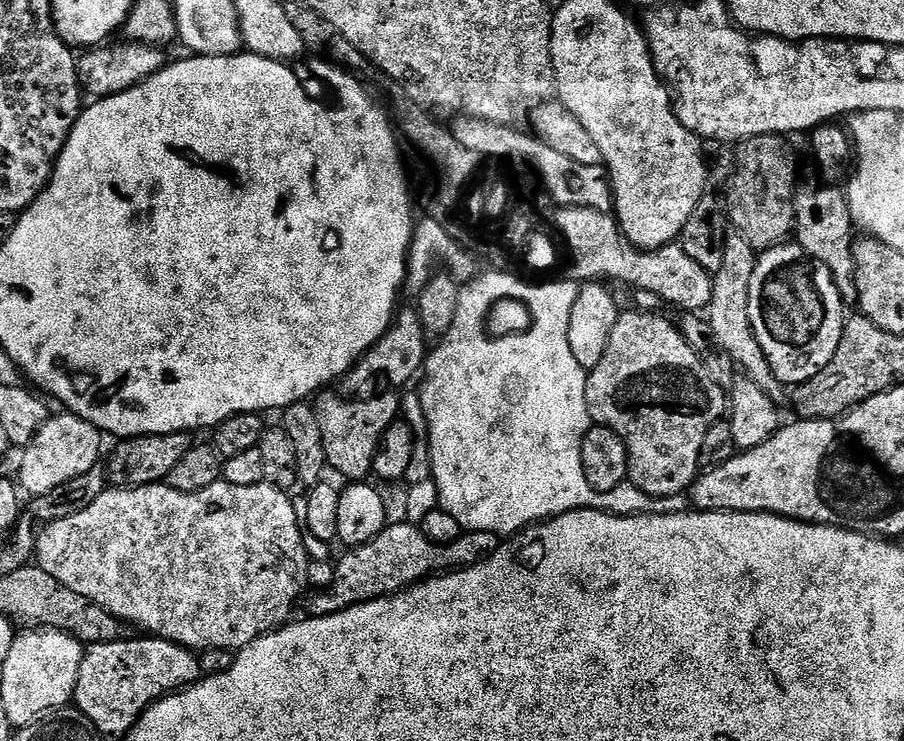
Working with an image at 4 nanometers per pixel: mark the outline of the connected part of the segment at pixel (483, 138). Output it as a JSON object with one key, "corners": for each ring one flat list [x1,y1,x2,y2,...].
{"corners":[[461,116,451,125,451,132,462,144,466,146,466,150,474,150,476,154,491,154,500,155,517,155,518,157,526,157,533,159,537,167,541,169,541,175,538,180,546,186,548,194,555,194,556,201,561,202,562,207,588,207,598,210,600,213,607,213,613,207,614,197,610,187,609,177,606,175,606,169,603,163,595,164,594,166,586,166,582,162,574,162,574,158,566,158,566,154,558,154,558,150,554,150,554,146,550,146,542,139,535,135,522,132,515,132,517,129,504,124,490,124,486,120,474,120,470,116]]}

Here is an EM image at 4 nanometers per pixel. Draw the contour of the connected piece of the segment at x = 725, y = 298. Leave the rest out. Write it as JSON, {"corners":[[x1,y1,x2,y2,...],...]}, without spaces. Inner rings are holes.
{"corners":[[732,234,725,239,724,253,722,254,722,270,718,270,712,277,712,297,706,309,706,319,713,331,716,339,716,347,722,351,726,351,734,364,741,373,746,375,747,383,757,384,763,392,770,397,776,405,783,405,783,400,786,400,786,386,774,374,774,370,770,366,770,362,766,358,766,354,762,350,762,346,758,346,758,338,752,329,750,322,750,281,754,279,754,266,758,259,758,253,755,248,740,237,739,234]]}

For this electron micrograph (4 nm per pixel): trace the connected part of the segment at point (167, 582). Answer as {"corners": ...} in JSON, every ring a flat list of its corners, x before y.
{"corners":[[164,482,137,488,109,487,101,496,94,498,94,502,86,506,86,510,78,510,78,514,70,514,70,518,62,518,53,524,43,525,36,538,34,560,38,567,46,570,46,574,58,578,62,586,74,590,74,594,82,594,82,598,90,598,90,602,102,606,102,610,114,614,133,629,145,628,148,631,145,633,149,637,169,640,193,650,201,650,200,648,239,650,254,642,261,634,274,632,289,623,293,619,292,611,298,608,298,601,306,592,307,564,310,559,303,546,302,516,298,508,296,512,288,496,291,495,285,489,265,483,258,486,230,486,219,482,207,486,198,493,180,493,169,488]]}

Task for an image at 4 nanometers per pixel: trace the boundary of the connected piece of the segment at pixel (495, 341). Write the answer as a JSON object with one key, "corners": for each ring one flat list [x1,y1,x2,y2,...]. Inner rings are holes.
{"corners":[[520,279,520,288,522,288,522,298,515,296,501,296,493,304,492,311,486,308,488,324,485,327,485,333,482,334,482,328,476,326,478,322,464,324,464,328,458,332,460,326,450,324,450,328,444,336,439,337,436,349,427,353,422,369,422,379,420,384,420,408,424,411,424,420,428,423,428,456,432,459,432,472,439,493,439,507,446,510,448,514,457,519,460,528,469,532,490,532,501,538,507,538,518,532,532,527,533,524,543,523,545,520,561,516,563,513,573,512,575,509,594,508,600,511,615,511,621,516,637,515,656,515,658,513,682,513,689,511,690,500,687,495,667,496,657,500,653,496,648,496,644,491,638,490,631,481,627,480,620,484,618,492,600,493,593,490,586,478,584,459,582,450,584,449,585,436,590,427,590,417,588,407,586,406,586,382,588,381,588,372,574,358,570,351,570,310,574,310,574,302,578,298,581,285,575,280,554,280,551,282,529,282,527,279],[515,312,521,312,520,321,509,330,508,336,496,336,504,328,503,316,512,316]]}

